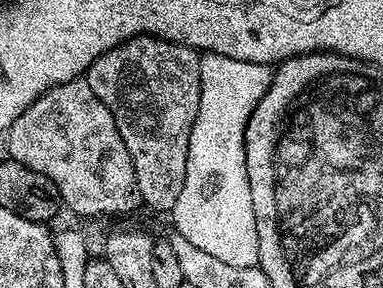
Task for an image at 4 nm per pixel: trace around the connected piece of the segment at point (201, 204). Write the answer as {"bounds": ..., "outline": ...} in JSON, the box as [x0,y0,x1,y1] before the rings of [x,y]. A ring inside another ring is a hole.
{"bounds":[172,52,272,268],"outline":[[[209,52],[201,55],[200,64],[200,108],[196,114],[196,124],[192,124],[192,136],[188,140],[188,168],[184,176],[184,188],[180,188],[180,197],[172,211],[174,217],[173,229],[188,244],[194,244],[203,252],[208,252],[211,256],[216,256],[223,264],[232,264],[236,268],[248,268],[249,266],[258,266],[258,237],[256,236],[256,212],[252,208],[252,188],[248,184],[248,168],[246,167],[246,125],[256,108],[258,101],[268,92],[270,80],[272,77],[271,67],[267,64],[256,64],[248,60],[232,60],[223,54],[211,54]]]}

